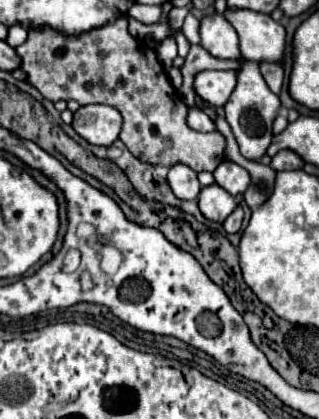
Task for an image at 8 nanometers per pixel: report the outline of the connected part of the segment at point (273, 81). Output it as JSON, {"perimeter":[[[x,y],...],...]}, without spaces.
{"perimeter":[[[261,62],[259,66],[261,66],[261,74],[263,74],[267,86],[271,88],[271,92],[279,94],[281,86],[283,86],[283,78],[285,78],[283,68],[279,64],[269,64],[269,62]]]}

